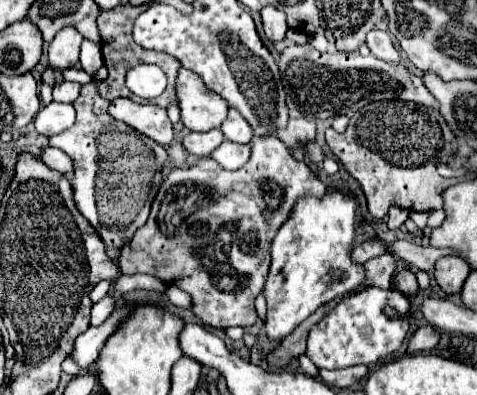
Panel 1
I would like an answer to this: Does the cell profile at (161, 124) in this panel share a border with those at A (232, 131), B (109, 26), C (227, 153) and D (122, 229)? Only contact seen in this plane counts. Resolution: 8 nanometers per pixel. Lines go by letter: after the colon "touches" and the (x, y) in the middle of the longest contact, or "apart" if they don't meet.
A: apart
B: touches (139, 102)
C: apart
D: touches (132, 127)

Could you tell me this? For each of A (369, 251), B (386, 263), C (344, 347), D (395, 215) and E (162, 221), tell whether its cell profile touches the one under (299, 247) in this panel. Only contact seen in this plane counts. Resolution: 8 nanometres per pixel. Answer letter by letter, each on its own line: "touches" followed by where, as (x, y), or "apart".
A: touches (353, 259)
B: touches (365, 276)
C: touches (346, 293)
D: apart
E: touches (280, 226)

